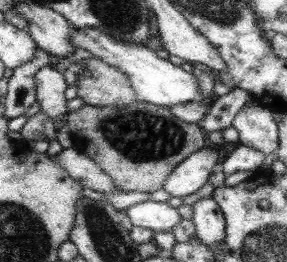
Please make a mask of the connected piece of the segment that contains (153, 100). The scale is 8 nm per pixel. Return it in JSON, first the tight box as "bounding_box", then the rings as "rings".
{"bounding_box":[68,25,207,107],"rings":[[[71,25],[68,28],[70,29],[68,39],[70,39],[72,47],[85,49],[93,57],[117,68],[127,76],[137,102],[167,107],[193,101],[207,103],[200,97],[196,79],[190,73],[187,73],[181,66],[171,64],[169,60],[159,58],[153,50],[145,45],[115,41],[111,36],[101,33],[98,28],[75,29]]]}

